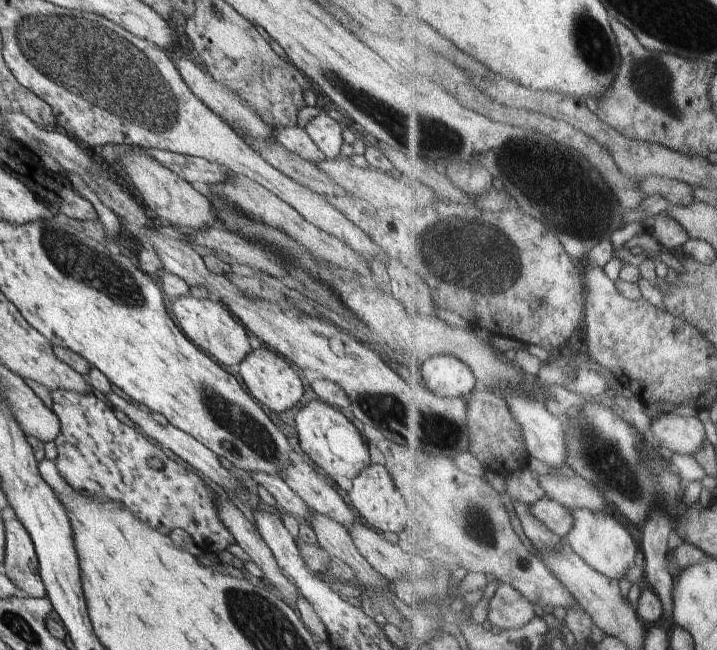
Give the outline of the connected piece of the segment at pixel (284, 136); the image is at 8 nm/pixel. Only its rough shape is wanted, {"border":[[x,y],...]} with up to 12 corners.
{"border":[[275,128],[276,142],[304,160],[327,158],[305,128]]}

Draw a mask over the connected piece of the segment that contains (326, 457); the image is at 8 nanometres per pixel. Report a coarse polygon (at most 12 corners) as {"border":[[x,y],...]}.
{"border":[[322,400],[300,406],[302,450],[328,476],[353,479],[376,458]]}

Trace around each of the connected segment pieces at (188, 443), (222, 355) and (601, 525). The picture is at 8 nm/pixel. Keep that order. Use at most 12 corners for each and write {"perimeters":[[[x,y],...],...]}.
{"perimeters":[[[110,391],[112,408],[235,499],[242,485],[218,455],[172,423]],[[182,296],[172,314],[222,366],[251,352],[241,322],[220,301]],[[572,509],[566,542],[594,568],[622,580],[638,542],[612,514]]]}

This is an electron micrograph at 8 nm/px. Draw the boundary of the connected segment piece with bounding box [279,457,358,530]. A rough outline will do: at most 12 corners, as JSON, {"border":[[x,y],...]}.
{"border":[[293,457],[279,475],[310,509],[347,530],[358,521],[316,470]]}

